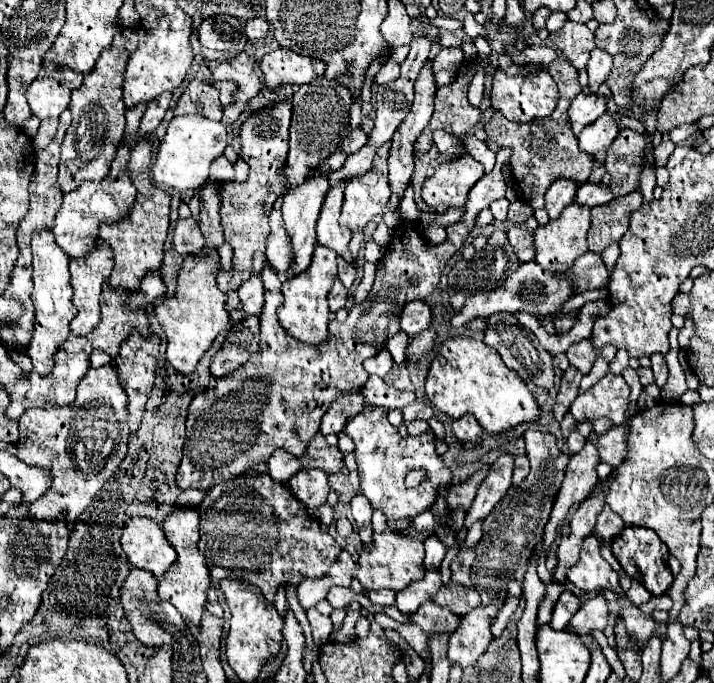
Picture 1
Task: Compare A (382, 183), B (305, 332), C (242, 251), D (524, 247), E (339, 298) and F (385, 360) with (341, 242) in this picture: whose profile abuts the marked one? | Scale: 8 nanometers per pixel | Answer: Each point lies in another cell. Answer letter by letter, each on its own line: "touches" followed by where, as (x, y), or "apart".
A: touches (341, 210)
B: touches (328, 248)
C: apart
D: apart
E: apart
F: apart

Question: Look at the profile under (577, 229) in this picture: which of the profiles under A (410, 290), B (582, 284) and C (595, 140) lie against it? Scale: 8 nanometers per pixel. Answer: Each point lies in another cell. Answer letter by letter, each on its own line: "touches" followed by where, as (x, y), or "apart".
A: apart
B: touches (575, 260)
C: apart

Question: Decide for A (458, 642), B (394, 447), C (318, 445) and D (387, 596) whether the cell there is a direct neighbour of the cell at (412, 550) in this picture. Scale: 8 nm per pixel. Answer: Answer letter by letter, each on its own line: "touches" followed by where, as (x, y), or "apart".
A: apart
B: touches (383, 513)
C: apart
D: touches (383, 588)

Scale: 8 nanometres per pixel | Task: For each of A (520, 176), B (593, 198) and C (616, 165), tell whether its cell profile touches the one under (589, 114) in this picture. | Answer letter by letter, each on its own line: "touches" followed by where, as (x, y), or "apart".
A: touches (568, 117)
B: apart
C: apart

